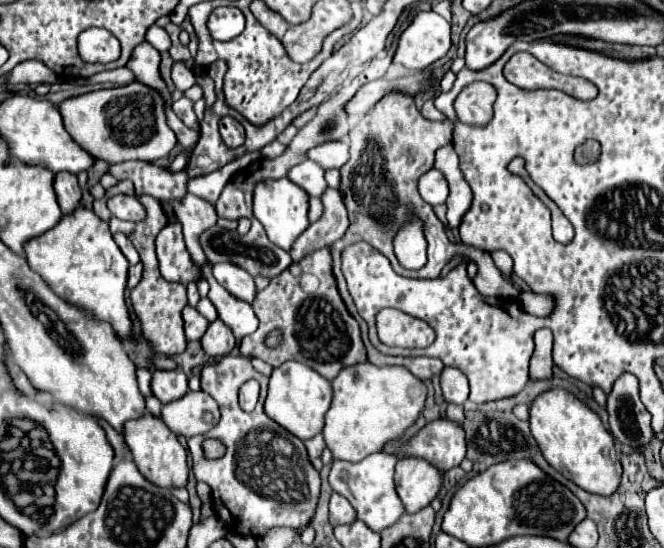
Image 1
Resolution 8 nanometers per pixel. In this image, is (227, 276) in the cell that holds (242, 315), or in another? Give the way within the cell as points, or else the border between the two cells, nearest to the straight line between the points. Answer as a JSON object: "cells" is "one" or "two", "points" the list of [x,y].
{"cells":"two","points":[[213,274],[215,281],[218,281],[218,284],[228,290],[230,294],[233,294],[238,300],[243,300],[252,305]]}

